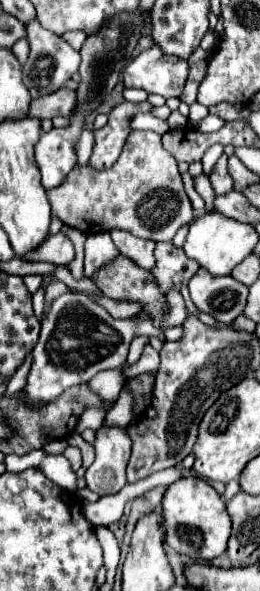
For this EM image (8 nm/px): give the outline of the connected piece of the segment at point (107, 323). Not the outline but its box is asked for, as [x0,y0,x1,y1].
[20,291,166,409]

